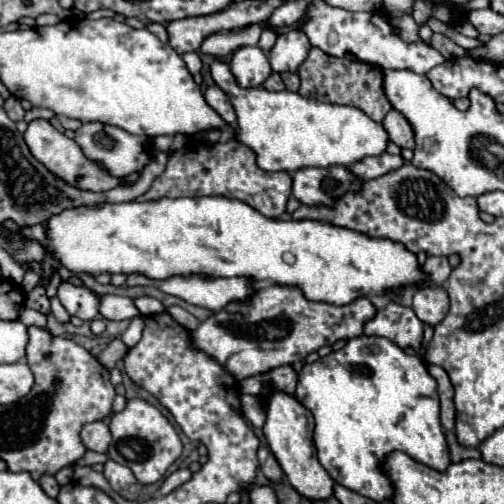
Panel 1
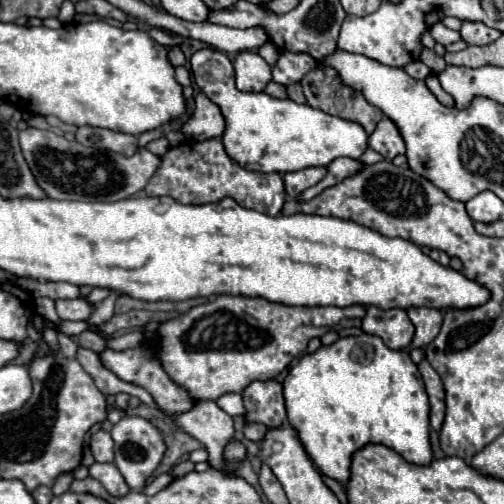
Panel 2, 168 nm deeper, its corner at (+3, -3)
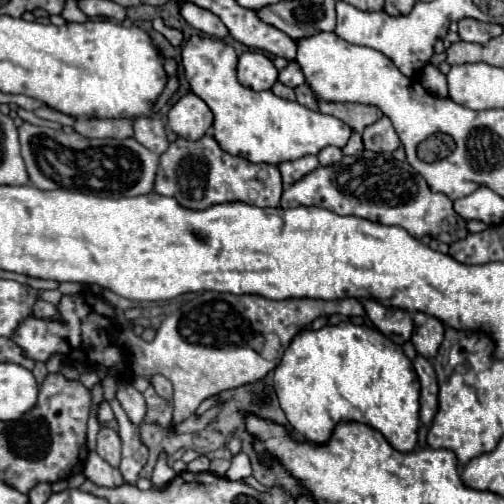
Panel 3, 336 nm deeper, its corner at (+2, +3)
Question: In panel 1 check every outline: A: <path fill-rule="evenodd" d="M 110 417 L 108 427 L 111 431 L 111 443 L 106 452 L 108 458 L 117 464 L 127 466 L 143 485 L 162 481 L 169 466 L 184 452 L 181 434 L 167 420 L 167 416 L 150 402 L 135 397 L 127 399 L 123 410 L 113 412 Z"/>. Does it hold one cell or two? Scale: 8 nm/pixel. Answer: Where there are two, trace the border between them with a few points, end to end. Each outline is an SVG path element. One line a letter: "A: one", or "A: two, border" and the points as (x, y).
A: one

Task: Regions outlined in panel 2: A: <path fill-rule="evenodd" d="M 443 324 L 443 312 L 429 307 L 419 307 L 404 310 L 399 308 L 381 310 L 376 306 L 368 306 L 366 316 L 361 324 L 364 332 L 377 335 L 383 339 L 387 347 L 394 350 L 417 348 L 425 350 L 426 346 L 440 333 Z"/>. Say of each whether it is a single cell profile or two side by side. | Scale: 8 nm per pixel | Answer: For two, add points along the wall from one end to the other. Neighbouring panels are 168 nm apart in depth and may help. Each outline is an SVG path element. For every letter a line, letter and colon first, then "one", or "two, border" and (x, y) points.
A: two, border (407, 310), (407, 317), (414, 328), (411, 347)

